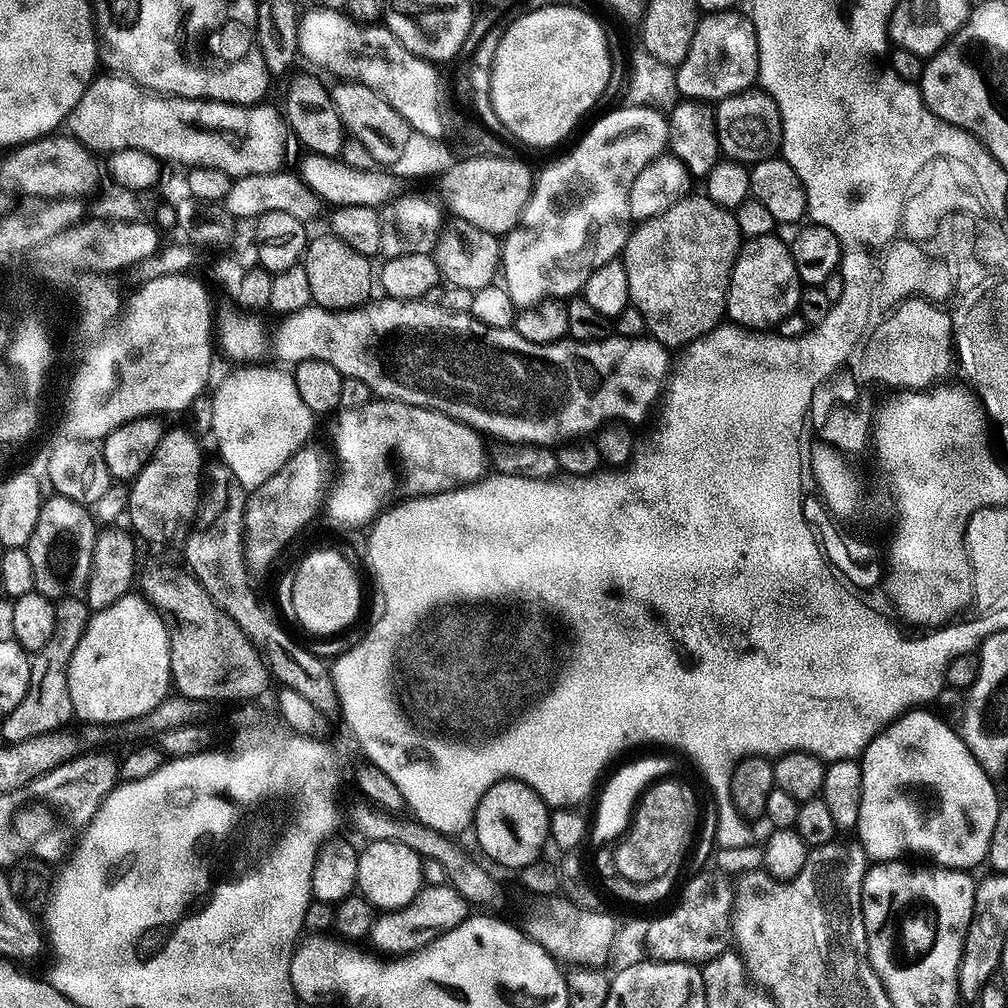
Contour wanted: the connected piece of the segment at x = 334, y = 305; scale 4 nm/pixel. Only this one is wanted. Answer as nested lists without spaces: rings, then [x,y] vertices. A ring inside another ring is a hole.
[[[331,234],[313,235],[304,249],[302,263],[306,279],[310,282],[312,304],[317,308],[328,308],[332,312],[345,312],[347,308],[358,308],[369,299],[374,288],[374,264],[358,250],[346,246],[338,237]]]

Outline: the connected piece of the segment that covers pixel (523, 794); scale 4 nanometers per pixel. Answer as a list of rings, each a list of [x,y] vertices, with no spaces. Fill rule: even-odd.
[[[503,780],[490,786],[482,794],[482,802],[478,802],[474,817],[476,840],[494,863],[513,870],[525,868],[541,859],[540,847],[549,843],[549,815],[548,805],[534,789],[521,780]]]

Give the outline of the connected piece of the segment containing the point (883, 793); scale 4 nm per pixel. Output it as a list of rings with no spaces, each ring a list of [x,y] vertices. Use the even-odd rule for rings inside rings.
[[[913,710],[905,712],[903,716],[887,728],[883,728],[873,740],[868,743],[866,750],[859,757],[858,763],[862,770],[862,806],[858,806],[858,822],[854,829],[855,839],[864,848],[869,861],[883,862],[885,860],[899,860],[907,857],[907,852],[921,852],[924,856],[929,856],[933,865],[942,868],[954,868],[957,870],[972,870],[975,864],[984,864],[988,858],[990,850],[990,838],[994,834],[994,826],[1000,817],[1000,809],[1002,801],[996,793],[993,777],[989,776],[988,771],[981,766],[974,758],[974,754],[970,754],[970,750],[966,746],[966,742],[960,736],[959,731],[955,727],[952,728],[944,720],[939,720],[934,713],[928,712],[932,710]]]

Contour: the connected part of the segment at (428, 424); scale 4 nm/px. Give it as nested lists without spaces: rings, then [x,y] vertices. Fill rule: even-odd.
[[[374,398],[361,408],[337,411],[334,419],[336,425],[332,428],[332,448],[340,463],[340,473],[327,489],[326,510],[328,506],[328,516],[334,523],[345,524],[348,528],[356,528],[359,524],[371,525],[393,502],[452,492],[466,484],[475,484],[485,475],[490,464],[486,440],[481,433],[432,408],[414,406],[401,400]]]

